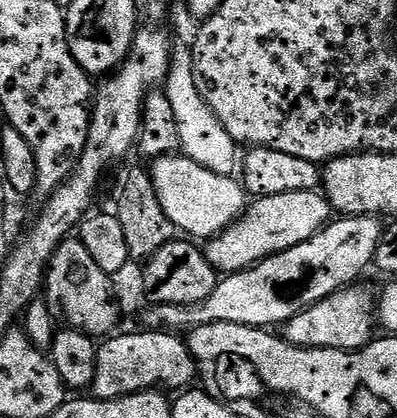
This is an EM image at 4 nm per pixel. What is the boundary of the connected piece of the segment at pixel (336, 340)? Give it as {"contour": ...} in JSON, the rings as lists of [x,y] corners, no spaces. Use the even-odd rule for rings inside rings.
{"contour":[[[361,287],[339,289],[334,295],[322,299],[317,305],[311,305],[306,311],[294,315],[283,326],[283,336],[292,345],[303,345],[306,349],[346,349],[355,351],[364,348],[373,340],[374,301]]]}

